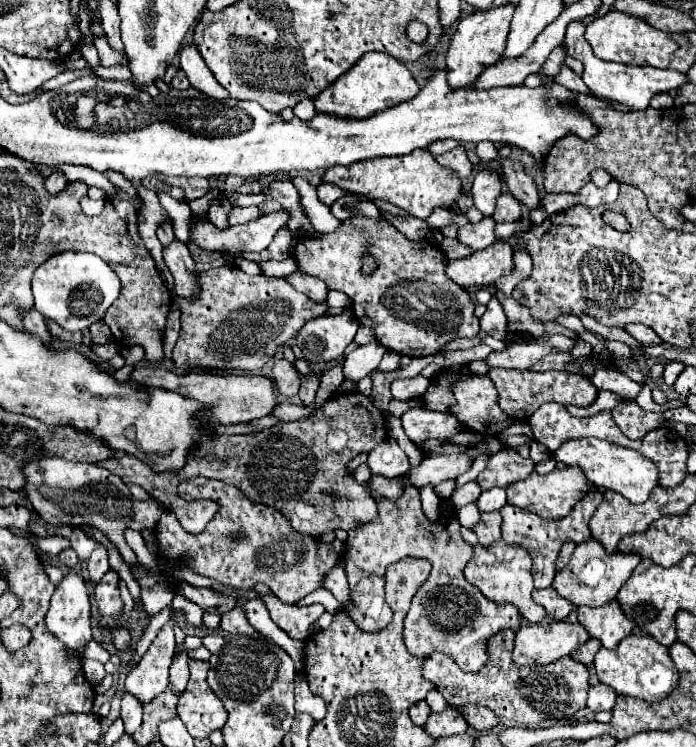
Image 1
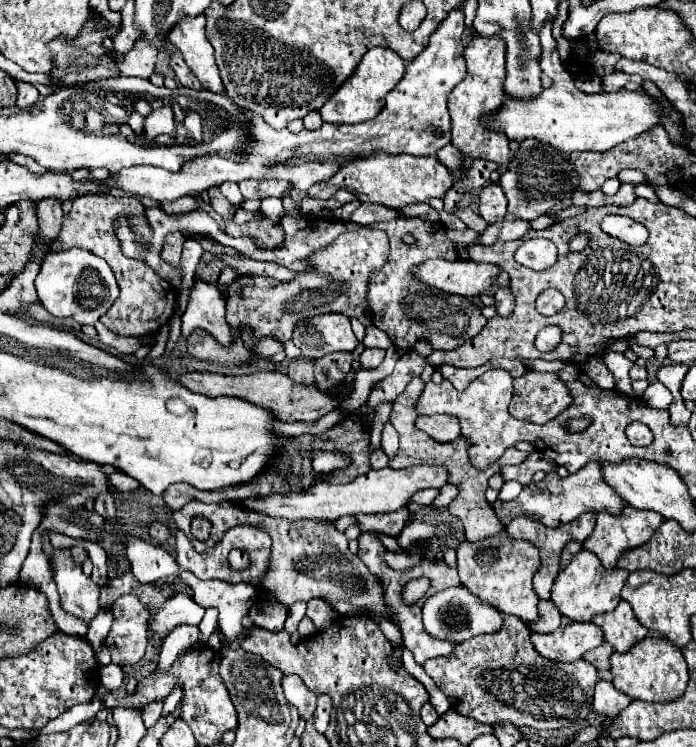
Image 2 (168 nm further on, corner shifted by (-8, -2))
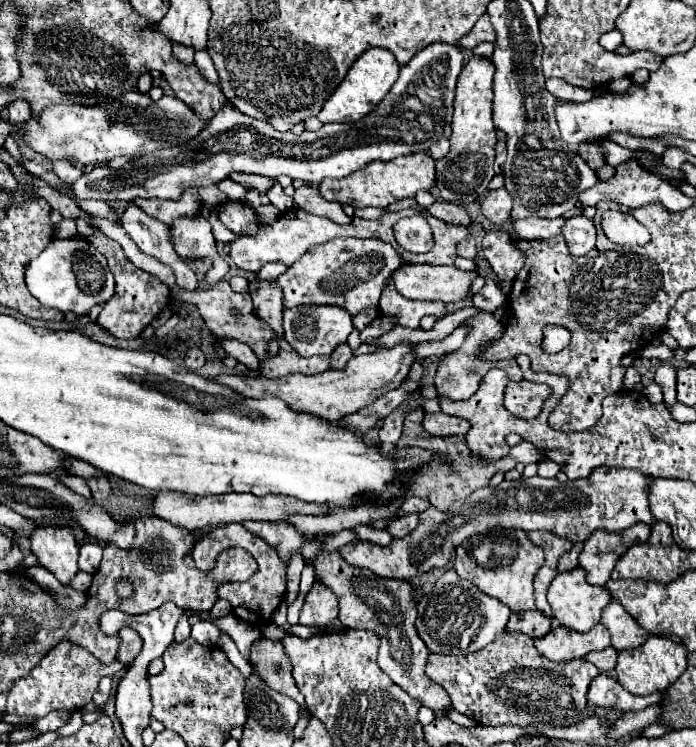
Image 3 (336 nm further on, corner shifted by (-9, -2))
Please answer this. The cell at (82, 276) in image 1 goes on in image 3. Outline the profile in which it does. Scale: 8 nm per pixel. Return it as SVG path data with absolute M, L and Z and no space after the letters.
M74 236L74 238L68 238L68 240L54 238L34 260L30 260L30 264L26 268L26 288L36 300L40 300L48 308L58 308L62 312L72 310L76 314L88 314L94 304L108 302L112 298L112 294L114 294L114 276L108 270L106 258L82 236Z

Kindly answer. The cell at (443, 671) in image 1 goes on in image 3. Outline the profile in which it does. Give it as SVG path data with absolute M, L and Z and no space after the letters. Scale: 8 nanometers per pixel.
M504 632L474 654L430 654L426 674L450 694L454 710L482 726L572 726L584 716L586 692L592 678L598 676L598 668L584 658L564 664L550 662L538 654L526 634Z

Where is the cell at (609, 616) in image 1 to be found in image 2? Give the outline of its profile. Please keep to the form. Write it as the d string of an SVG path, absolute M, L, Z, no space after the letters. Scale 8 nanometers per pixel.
M621 600L615 610L597 614L591 622L603 630L605 640L617 652L627 652L635 642L647 636L647 628L635 618L629 602L625 600Z

